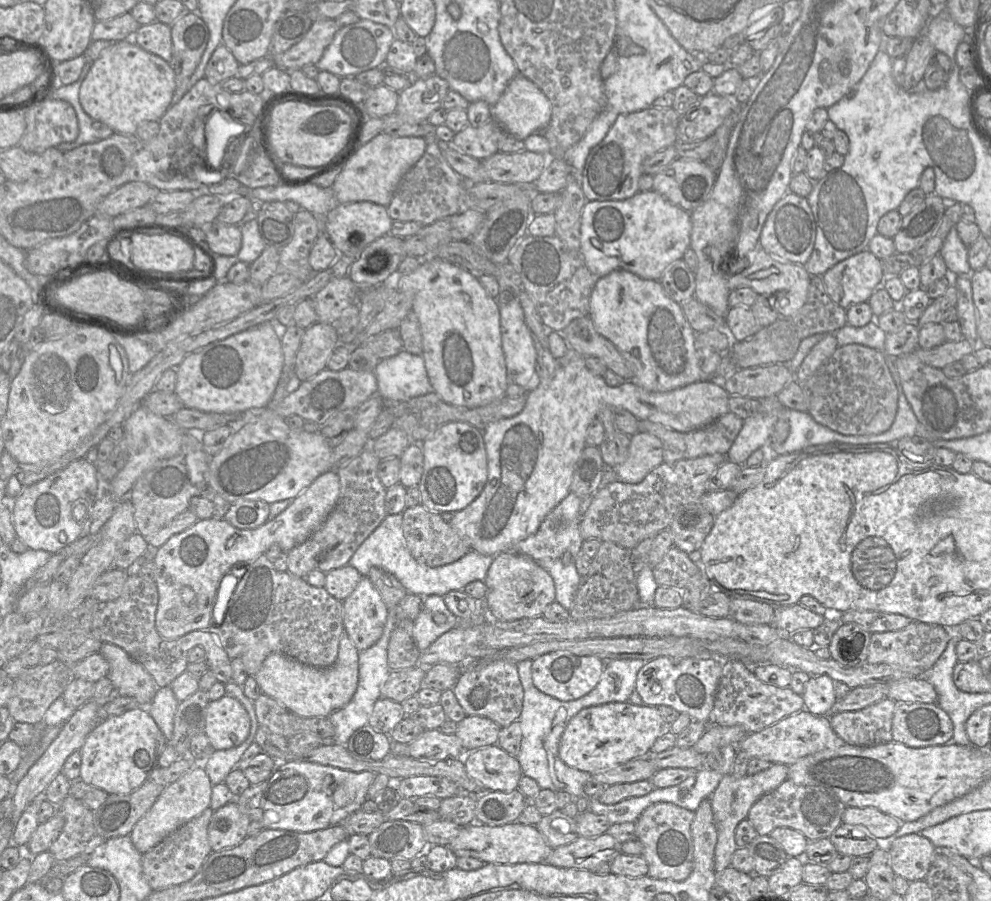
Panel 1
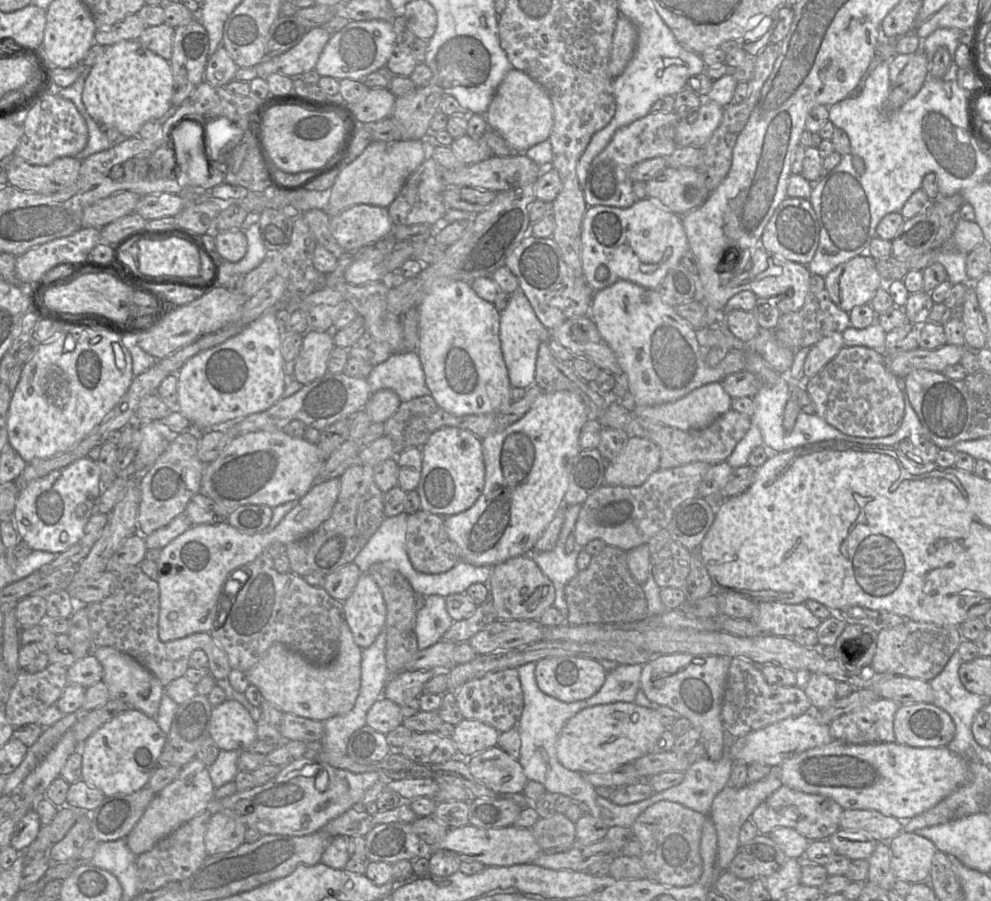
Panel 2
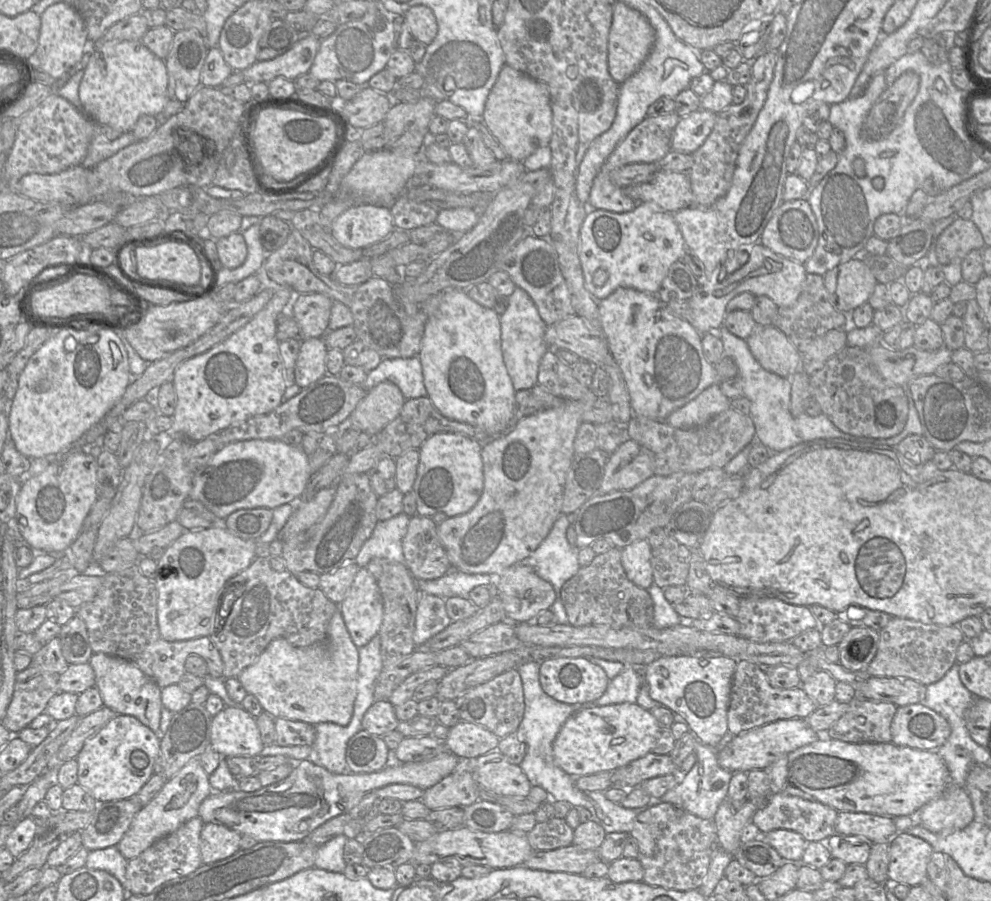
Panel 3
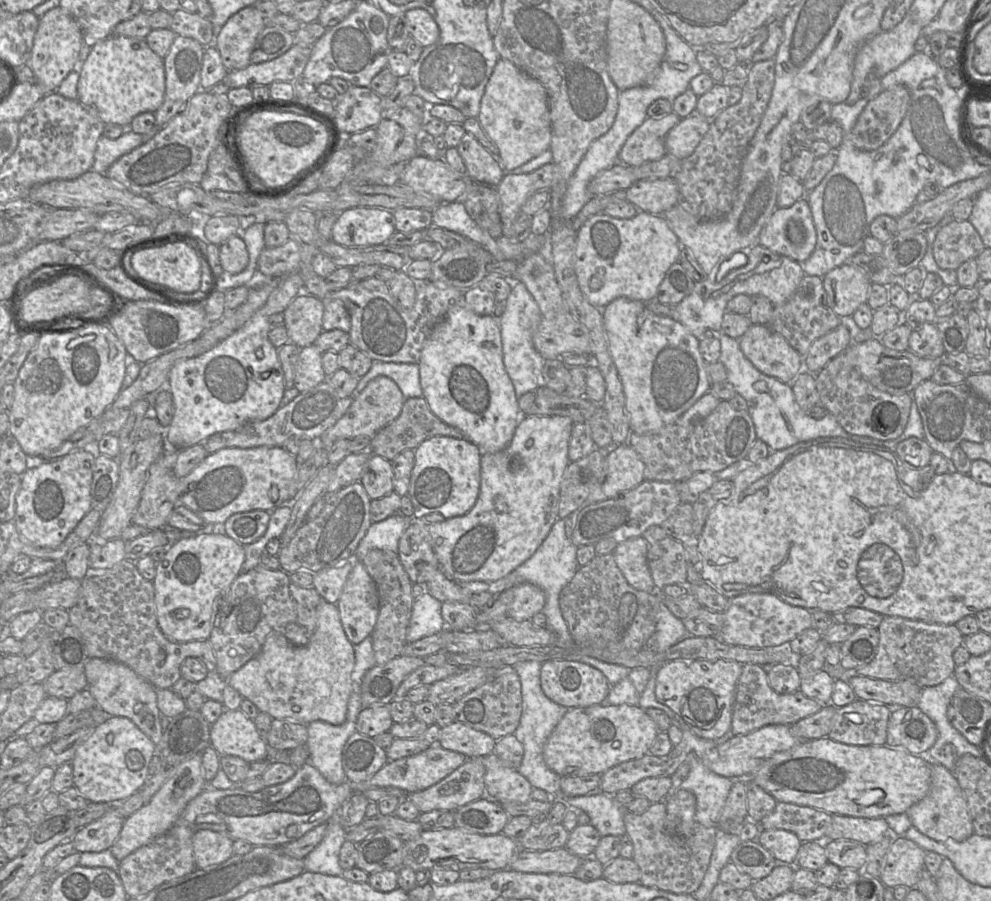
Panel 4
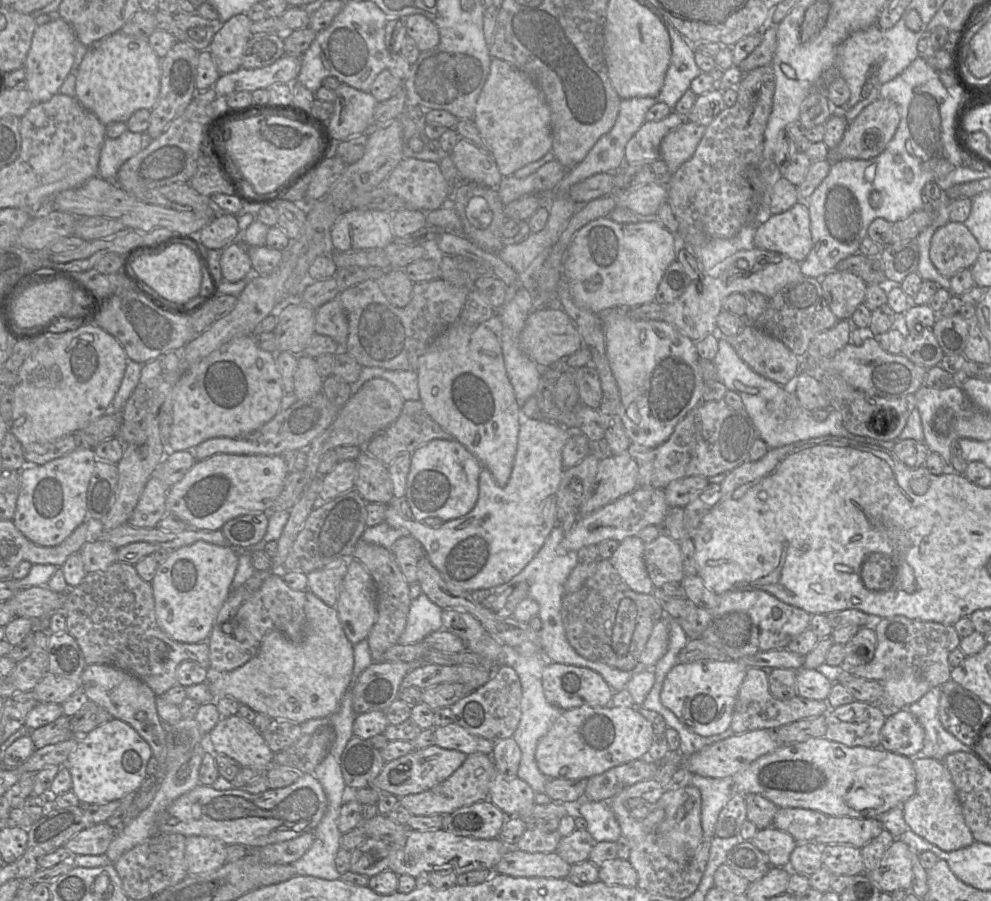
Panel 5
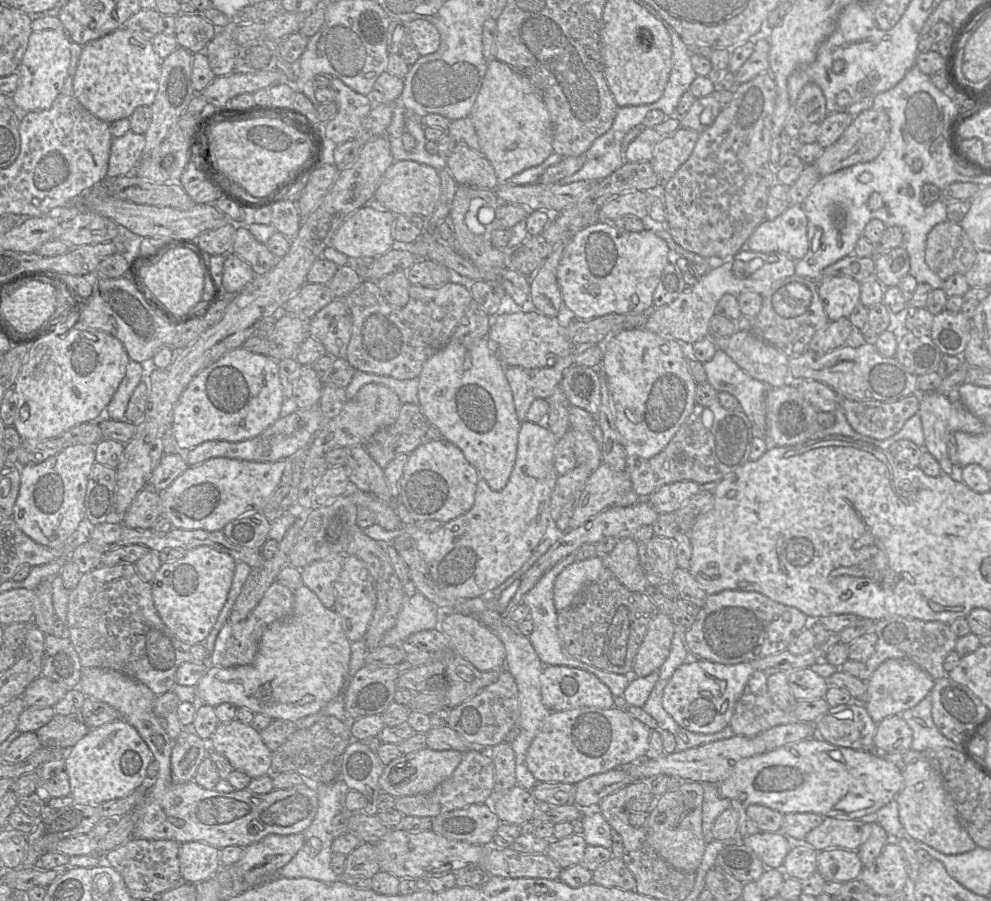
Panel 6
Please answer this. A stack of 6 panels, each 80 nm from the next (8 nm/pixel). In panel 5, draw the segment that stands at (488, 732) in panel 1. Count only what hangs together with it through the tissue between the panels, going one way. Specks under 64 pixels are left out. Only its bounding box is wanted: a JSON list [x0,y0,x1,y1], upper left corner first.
[434,722,494,755]

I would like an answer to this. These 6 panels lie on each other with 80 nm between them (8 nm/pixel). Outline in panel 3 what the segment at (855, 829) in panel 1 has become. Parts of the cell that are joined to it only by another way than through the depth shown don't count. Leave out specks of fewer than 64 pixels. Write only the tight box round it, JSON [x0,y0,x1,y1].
[826,834,872,865]

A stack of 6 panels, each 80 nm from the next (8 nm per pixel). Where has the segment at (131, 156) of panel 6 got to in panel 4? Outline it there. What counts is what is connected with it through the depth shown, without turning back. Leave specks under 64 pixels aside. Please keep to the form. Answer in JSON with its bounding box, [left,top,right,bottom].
[91,129,143,174]

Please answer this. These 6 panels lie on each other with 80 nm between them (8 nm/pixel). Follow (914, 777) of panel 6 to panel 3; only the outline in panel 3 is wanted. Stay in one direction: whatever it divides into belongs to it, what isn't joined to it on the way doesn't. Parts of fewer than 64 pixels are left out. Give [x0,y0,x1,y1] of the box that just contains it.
[915,783,974,834]

